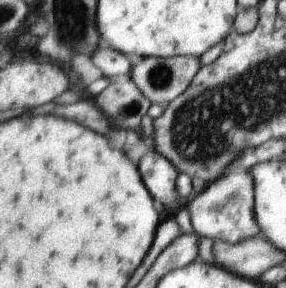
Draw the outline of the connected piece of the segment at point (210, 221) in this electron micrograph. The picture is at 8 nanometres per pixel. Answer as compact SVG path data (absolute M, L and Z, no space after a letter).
M249 170L239 174L221 176L213 183L205 186L196 197L186 201L190 212L191 225L202 237L210 237L216 242L238 244L262 235L256 216L256 195L254 179Z

